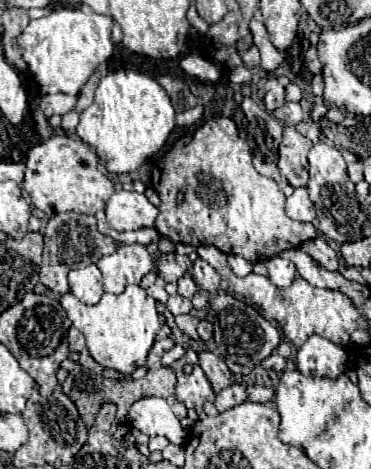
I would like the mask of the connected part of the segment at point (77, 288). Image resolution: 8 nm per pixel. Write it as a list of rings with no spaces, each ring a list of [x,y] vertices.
[[[96,264],[78,268],[70,272],[70,292],[84,304],[96,304],[104,290],[102,290],[102,274]]]

